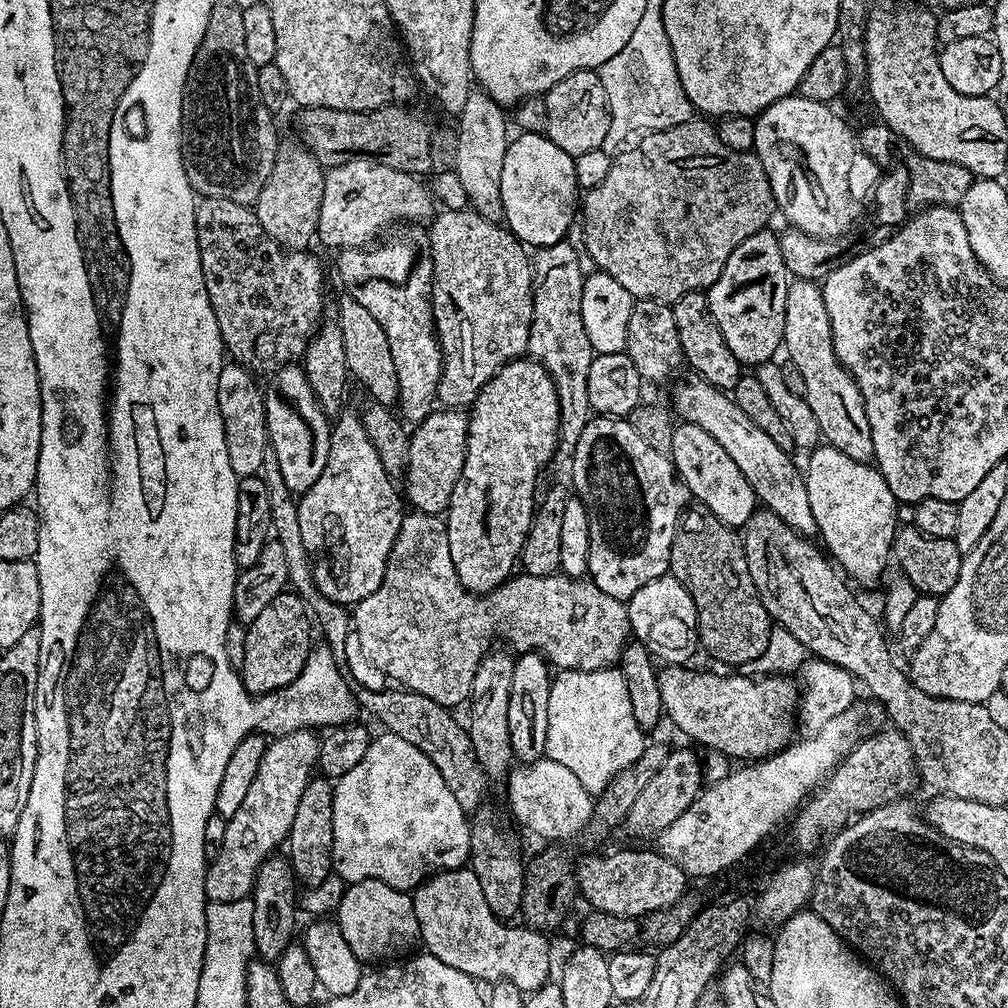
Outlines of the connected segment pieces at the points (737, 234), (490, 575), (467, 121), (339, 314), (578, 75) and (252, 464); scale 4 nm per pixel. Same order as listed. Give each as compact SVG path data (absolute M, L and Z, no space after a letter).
M693 118L673 128L661 128L659 132L648 132L641 135L640 138L640 145L637 148L625 147L619 153L621 156L617 155L613 159L610 174L606 174L606 178L601 184L589 188L583 193L584 239L582 248L583 251L588 252L599 271L610 274L610 278L614 278L614 282L618 282L618 286L626 286L628 293L636 300L657 300L663 304L673 305L678 298L682 298L682 294L707 290L714 282L718 282L718 278L726 266L726 258L730 258L730 254L734 254L734 250L738 250L738 246L742 246L742 242L746 242L746 238L750 238L750 234L758 234L769 227L768 219L771 218L772 212L774 216L774 201L770 182L766 178L766 170L756 153L730 150L730 146L725 146L722 138L718 138L715 127L707 119Z
M521 358L518 360L511 360L506 366L502 366L494 374L494 378L490 378L490 382L486 382L486 386L482 386L478 398L471 404L468 418L468 453L464 459L462 474L454 486L454 494L450 494L450 502L448 503L448 511L446 513L448 541L450 542L450 558L454 562L454 570L458 574L460 585L462 585L467 592L473 594L493 592L493 590L500 587L505 580L513 575L514 569L517 567L520 559L520 551L526 542L526 534L532 525L532 517L536 515L536 509L538 507L536 483L540 480L540 471L547 466L548 459L552 456L552 451L555 450L556 444L558 445L559 434L560 407L558 406L556 384L552 380L552 376L549 372L534 359Z
M474 90L466 98L456 124L456 169L454 175L462 182L468 203L487 220L499 221L503 204L500 197L503 158L510 141L508 124L504 121L505 109L496 104L483 90Z
M341 295L340 305L334 308L338 324L342 326L342 342L346 342L346 366L349 373L369 392L371 399L377 404L395 405L400 399L400 391L398 390L398 373L394 370L394 358L390 354L390 342L386 342L386 334L382 331L382 326L378 326L377 320L370 314L370 310L366 310L366 306L362 306L362 302L358 302L350 295Z
M595 71L575 72L573 76L567 76L545 93L542 106L545 113L545 135L566 154L576 157L578 154L586 154L586 150L591 148L604 147L612 115L608 109L606 86L602 86Z
M235 362L225 363L222 374L218 374L218 410L222 410L226 454L230 454L230 466L238 478L259 473L264 451L269 446L264 394L256 380L253 373Z

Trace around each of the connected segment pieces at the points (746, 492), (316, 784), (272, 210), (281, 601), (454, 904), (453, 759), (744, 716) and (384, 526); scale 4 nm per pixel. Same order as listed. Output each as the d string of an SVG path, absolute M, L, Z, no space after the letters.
M683 422L677 423L674 430L670 455L672 463L676 466L676 473L689 493L695 499L697 496L704 503L701 505L723 524L729 524L737 530L743 529L752 513L757 511L758 501L750 482L746 482L742 470L738 470L734 458L730 458L730 454L726 454L726 450L722 450L722 446L718 446L718 442L714 442L714 438L706 434L706 430Z
M313 775L308 781L298 810L288 831L286 859L292 865L292 874L301 885L311 886L333 875L332 851L334 850L334 784L326 776Z
M281 143L277 147L274 170L270 170L270 178L266 178L262 194L258 194L254 211L258 222L262 222L262 230L266 230L266 234L270 234L270 238L274 238L274 242L278 242L281 248L304 250L309 247L311 240L317 239L324 173L325 169L303 144Z
M292 590L280 592L278 598L274 598L274 602L246 626L244 661L238 665L245 690L252 696L264 696L290 686L303 670L308 653L314 647L312 630L314 632L314 624L302 597Z
M471 867L450 868L446 872L438 872L424 881L419 888L411 893L414 914L418 918L420 940L427 951L437 956L446 966L454 966L454 970L462 970L477 982L495 982L509 980L522 993L527 994L538 990L543 984L549 983L552 972L552 948L548 945L549 937L535 928L509 926L500 917L493 914L486 898L482 895L482 886L474 875Z
M355 685L357 705L373 716L385 732L398 734L410 746L418 746L434 766L438 766L438 774L442 774L446 786L450 786L454 798L458 798L458 806L469 814L476 814L484 795L488 792L490 781L482 770L478 758L474 754L474 746L468 737L468 729L452 717L453 713L444 708L434 698L426 698L426 694L418 694L403 686L393 687L394 690L367 690L364 686Z
M664 666L659 669L656 681L662 694L664 716L684 736L705 744L708 750L735 758L740 762L755 762L785 747L794 728L794 711L798 706L798 684L784 674L766 676L719 676L716 672L695 672L692 666Z
M355 411L341 412L335 417L331 430L326 470L322 470L318 482L302 493L297 503L299 529L303 545L311 556L313 580L318 590L334 603L355 606L382 586L394 538L398 538L398 530L406 515L406 504L397 485L396 488L392 485L395 484L393 477L382 466L382 458L378 458L378 450L374 450L374 442L370 442L366 426Z

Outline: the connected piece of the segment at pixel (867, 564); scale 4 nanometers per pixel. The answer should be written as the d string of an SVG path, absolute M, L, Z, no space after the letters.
M827 446L811 449L809 456L812 457L803 473L819 539L824 539L827 555L839 565L845 577L868 584L883 574L884 559L892 556L898 531L898 501L879 468L871 463L854 462L842 450Z

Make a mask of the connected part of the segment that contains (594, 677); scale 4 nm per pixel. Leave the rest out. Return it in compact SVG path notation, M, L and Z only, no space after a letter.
M619 667L599 668L589 672L564 670L559 675L553 679L550 690L544 751L547 759L567 766L578 777L578 782L586 786L588 792L599 794L619 772L629 768L640 757L646 746L645 729L634 722L634 710L630 710L630 694Z

